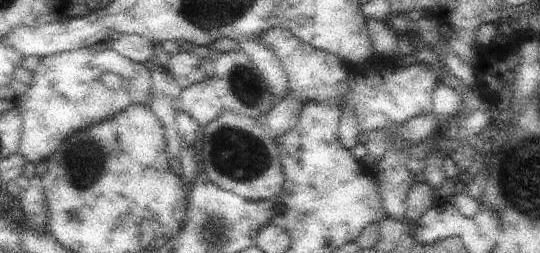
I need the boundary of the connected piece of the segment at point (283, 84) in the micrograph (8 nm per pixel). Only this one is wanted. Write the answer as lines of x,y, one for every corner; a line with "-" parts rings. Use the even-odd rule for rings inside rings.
243,40
239,45
267,80
273,96
273,106
277,105
281,99
286,98
289,86
286,71
279,58
271,47
263,45
260,41

